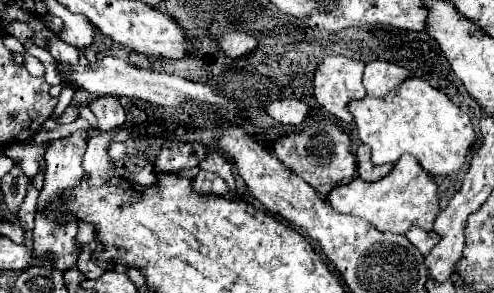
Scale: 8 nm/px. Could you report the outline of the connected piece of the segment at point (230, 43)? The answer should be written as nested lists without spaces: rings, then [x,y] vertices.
[[[224,32],[220,36],[220,48],[230,58],[240,58],[256,48],[256,40],[244,32]]]

